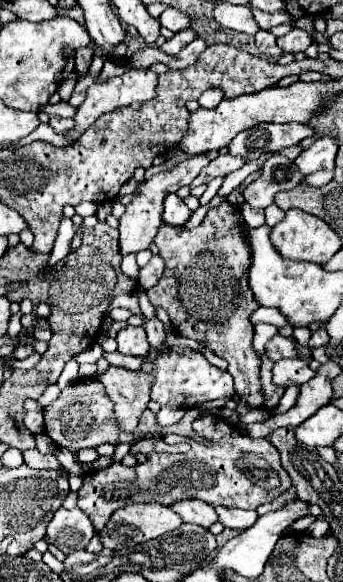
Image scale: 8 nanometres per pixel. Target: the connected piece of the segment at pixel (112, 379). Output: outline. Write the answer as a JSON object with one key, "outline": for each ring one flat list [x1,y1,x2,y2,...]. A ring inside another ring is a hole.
{"outline":[[111,365,105,373,97,375,105,385,105,392,115,405,115,419,123,433,133,433,141,411,149,403,149,379,147,373,131,371]]}

